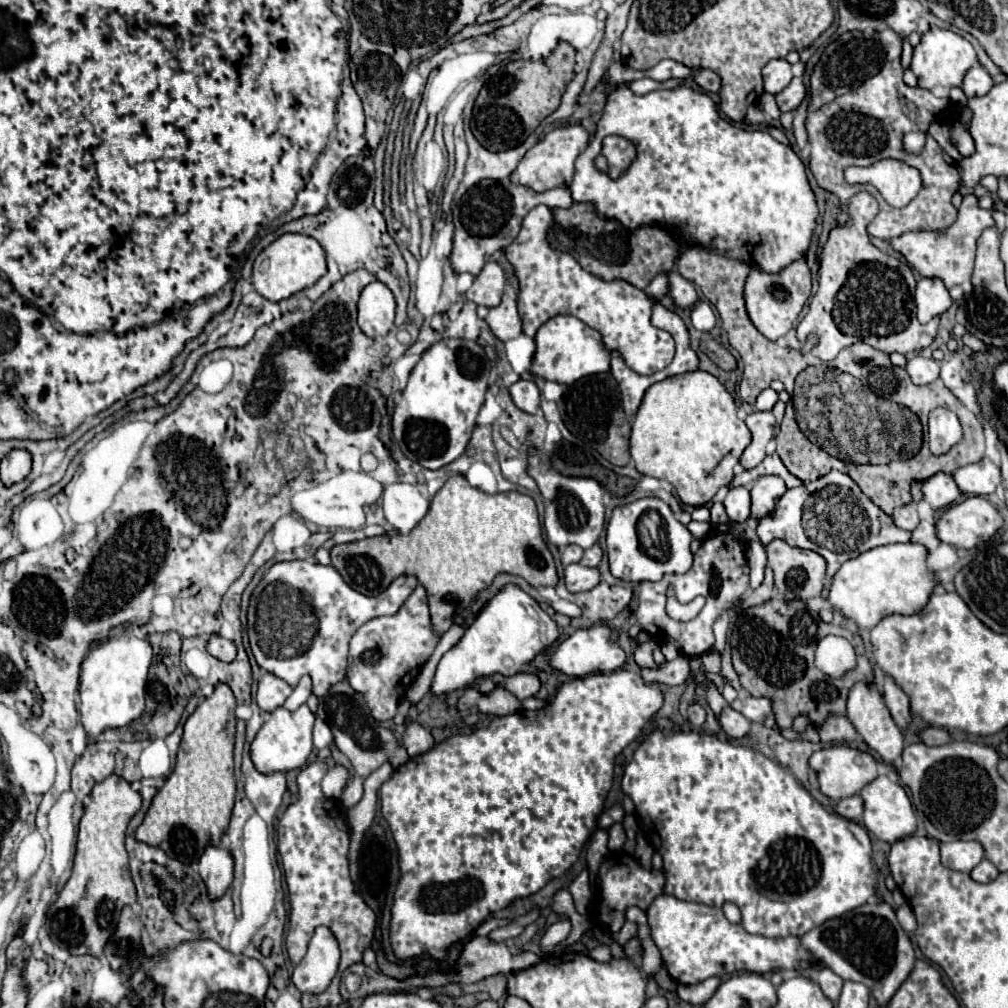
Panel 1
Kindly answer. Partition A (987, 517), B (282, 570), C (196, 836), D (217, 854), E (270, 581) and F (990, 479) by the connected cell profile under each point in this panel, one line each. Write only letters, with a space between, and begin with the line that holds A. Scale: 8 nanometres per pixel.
A
B E
C
D
F

